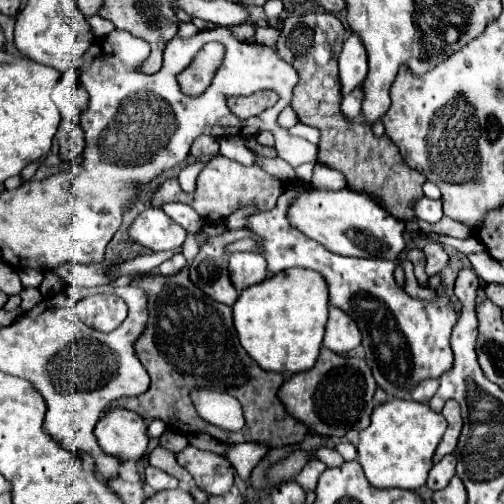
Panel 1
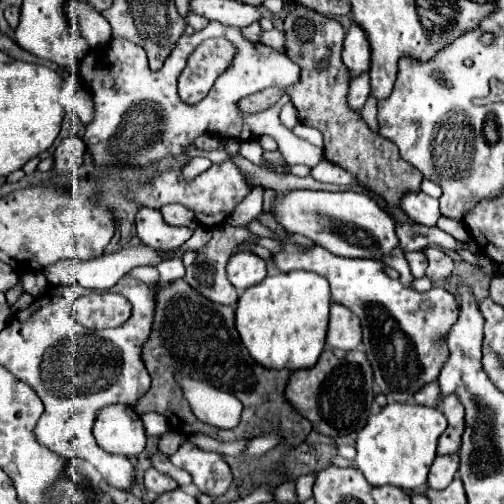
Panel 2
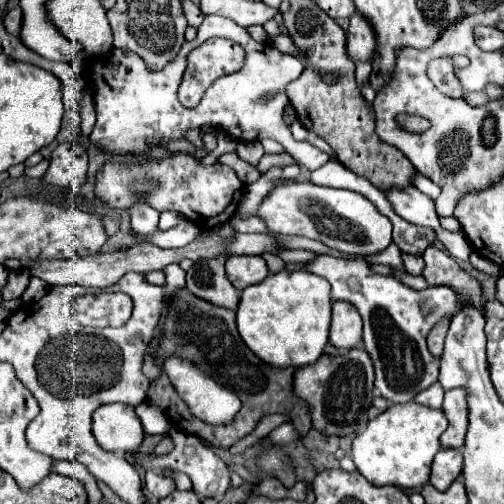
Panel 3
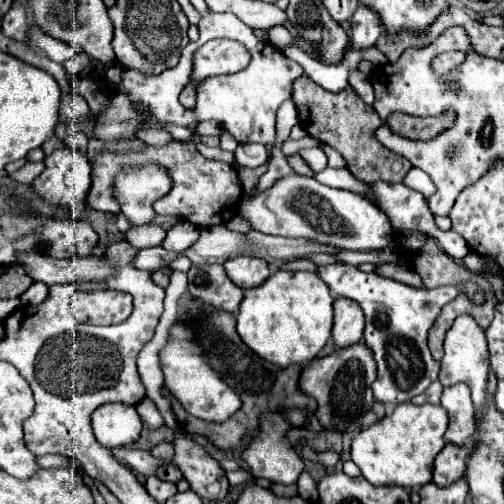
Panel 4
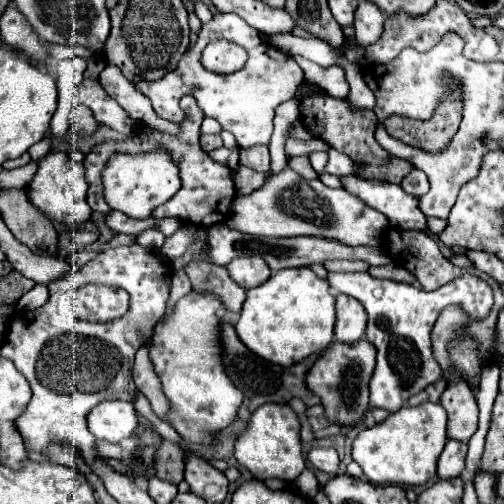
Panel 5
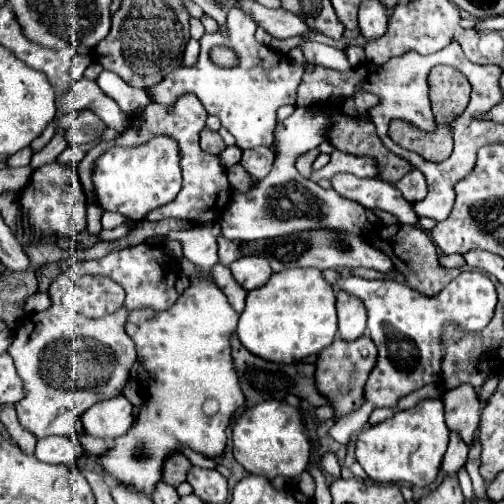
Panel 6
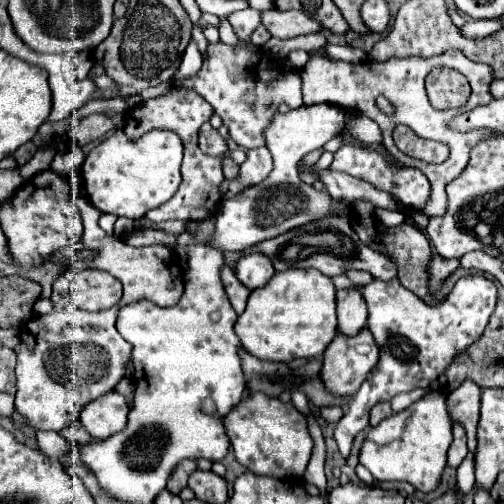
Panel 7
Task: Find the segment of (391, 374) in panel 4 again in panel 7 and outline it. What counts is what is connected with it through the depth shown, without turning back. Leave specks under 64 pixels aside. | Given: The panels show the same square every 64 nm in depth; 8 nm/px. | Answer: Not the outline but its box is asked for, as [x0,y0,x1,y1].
[334,274,496,458]

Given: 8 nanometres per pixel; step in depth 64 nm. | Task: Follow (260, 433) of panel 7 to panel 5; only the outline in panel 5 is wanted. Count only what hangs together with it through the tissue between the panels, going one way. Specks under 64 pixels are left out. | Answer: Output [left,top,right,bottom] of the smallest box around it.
[234,404,306,482]

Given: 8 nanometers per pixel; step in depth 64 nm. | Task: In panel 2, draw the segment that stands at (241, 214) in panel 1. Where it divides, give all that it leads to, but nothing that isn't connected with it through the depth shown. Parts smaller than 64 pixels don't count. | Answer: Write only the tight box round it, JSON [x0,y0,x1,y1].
[230,188,262,226]

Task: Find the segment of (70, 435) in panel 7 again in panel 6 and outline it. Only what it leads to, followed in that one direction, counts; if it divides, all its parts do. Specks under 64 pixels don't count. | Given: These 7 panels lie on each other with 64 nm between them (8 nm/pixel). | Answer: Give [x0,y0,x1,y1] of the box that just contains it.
[70,436,110,454]

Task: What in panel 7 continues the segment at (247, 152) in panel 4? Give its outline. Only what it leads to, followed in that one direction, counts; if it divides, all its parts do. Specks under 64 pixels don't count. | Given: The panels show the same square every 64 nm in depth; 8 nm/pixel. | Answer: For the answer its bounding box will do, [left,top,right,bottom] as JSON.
[224,146,272,198]

